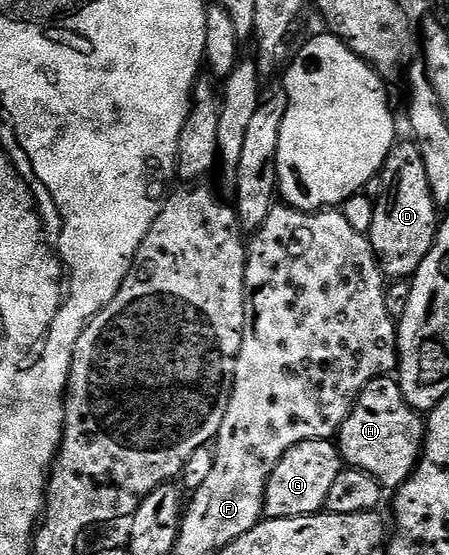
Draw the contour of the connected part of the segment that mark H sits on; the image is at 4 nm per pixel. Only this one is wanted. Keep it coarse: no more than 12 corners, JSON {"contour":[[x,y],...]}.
{"contour":[[388,375],[363,388],[337,444],[384,490],[418,465],[424,418]]}

